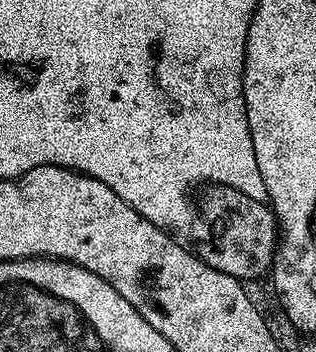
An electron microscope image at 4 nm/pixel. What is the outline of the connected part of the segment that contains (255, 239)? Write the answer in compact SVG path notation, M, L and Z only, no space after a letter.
M224 184L205 187L203 192L200 208L198 204L198 216L208 227L208 240L202 241L198 247L200 259L214 266L214 270L222 270L222 274L230 274L241 282L256 280L264 275L267 277L278 247L276 216L271 207L263 200L246 198L246 194Z

